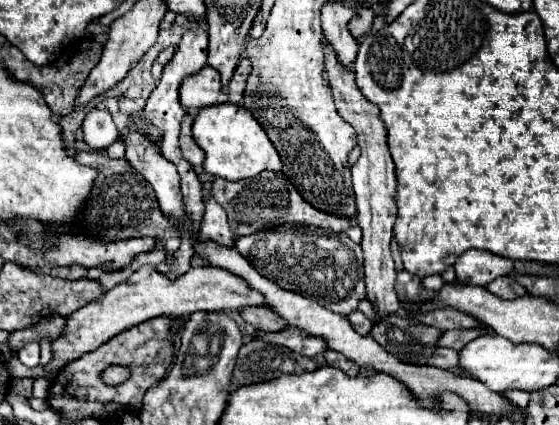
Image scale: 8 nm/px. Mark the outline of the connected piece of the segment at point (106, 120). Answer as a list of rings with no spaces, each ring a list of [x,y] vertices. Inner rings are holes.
[[[93,108],[85,116],[81,130],[85,144],[95,150],[105,150],[109,144],[113,144],[119,138],[117,126],[105,108]]]

